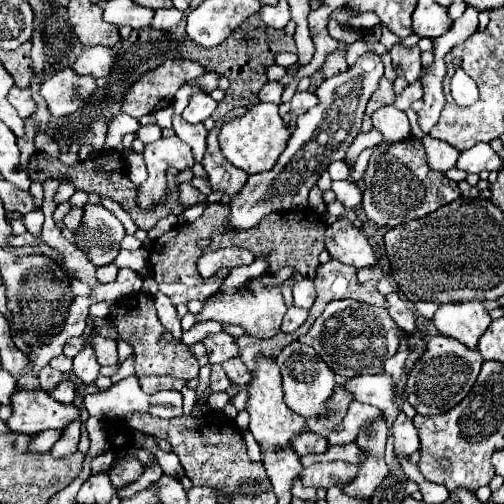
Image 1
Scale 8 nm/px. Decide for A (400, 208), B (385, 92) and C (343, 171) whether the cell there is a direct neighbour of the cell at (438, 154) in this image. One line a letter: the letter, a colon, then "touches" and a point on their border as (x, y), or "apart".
A: touches (426, 159)
B: apart
C: apart

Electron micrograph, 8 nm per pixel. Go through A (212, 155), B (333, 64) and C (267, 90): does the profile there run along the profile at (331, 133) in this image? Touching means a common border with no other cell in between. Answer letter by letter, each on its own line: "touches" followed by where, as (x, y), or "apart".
A: touches (242, 187)
B: touches (336, 73)
C: apart

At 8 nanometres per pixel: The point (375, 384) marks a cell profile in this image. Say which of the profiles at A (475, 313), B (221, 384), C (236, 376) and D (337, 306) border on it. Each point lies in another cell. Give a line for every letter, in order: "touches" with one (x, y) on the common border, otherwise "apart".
A: apart
B: apart
C: apart
D: touches (362, 374)

